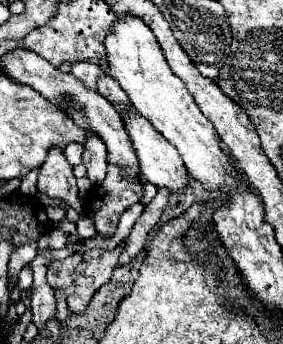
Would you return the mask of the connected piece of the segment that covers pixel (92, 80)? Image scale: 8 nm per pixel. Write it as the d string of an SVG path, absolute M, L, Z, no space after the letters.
M79 61L79 63L75 63L75 65L71 65L71 73L77 77L77 79L81 79L83 83L85 83L85 87L89 87L89 89L97 89L97 77L103 73L101 71L101 67L97 65L97 63L87 63L87 61Z

